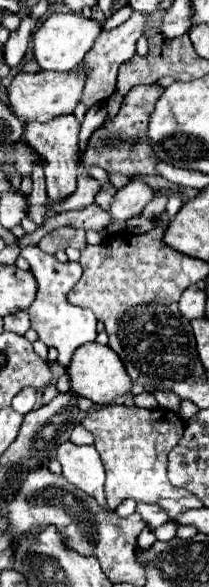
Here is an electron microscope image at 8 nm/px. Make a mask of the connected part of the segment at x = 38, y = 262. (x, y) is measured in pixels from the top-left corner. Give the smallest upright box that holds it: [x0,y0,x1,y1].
[19,246,97,366]

